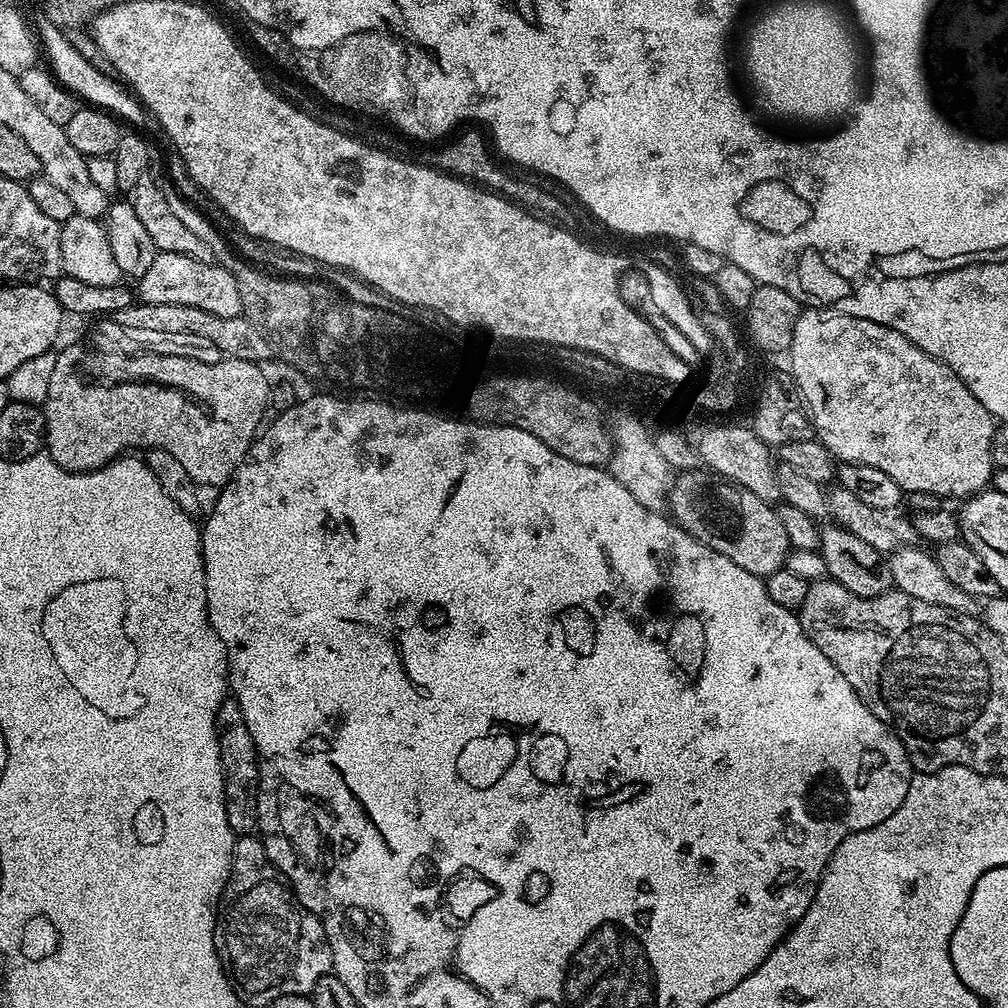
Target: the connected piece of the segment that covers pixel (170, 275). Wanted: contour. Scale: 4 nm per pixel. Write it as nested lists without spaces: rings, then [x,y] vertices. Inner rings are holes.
[[[157,252],[154,266],[138,278],[138,284],[139,299],[145,304],[174,302],[177,306],[198,306],[198,310],[210,310],[210,314],[218,314],[218,318],[234,318],[243,310],[242,294],[238,292],[238,282],[234,282],[230,270],[218,263],[207,264],[186,258],[186,254]]]

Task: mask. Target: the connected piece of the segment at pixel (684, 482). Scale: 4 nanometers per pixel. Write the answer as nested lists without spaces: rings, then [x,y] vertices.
[[[704,470],[681,471],[668,490],[666,508],[683,532],[730,558],[730,562],[738,562],[750,574],[767,578],[774,570],[785,567],[790,551],[786,530],[776,508],[769,501],[750,494],[750,490],[739,489]]]

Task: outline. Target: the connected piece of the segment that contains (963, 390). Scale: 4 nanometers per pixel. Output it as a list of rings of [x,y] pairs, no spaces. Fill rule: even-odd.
[[[805,307],[794,326],[792,347],[788,349],[786,356],[787,359],[792,359],[790,375],[796,381],[796,390],[800,393],[810,417],[815,439],[824,444],[829,454],[837,461],[845,464],[865,464],[882,470],[905,493],[921,492],[922,494],[934,494],[941,498],[947,498],[947,496],[967,498],[985,491],[989,487],[994,471],[992,439],[998,427],[997,421],[986,410],[986,406],[982,406],[982,402],[978,402],[978,398],[974,398],[974,394],[970,394],[968,387],[941,360],[935,360],[930,354],[923,352],[918,345],[910,342],[910,338],[898,334],[898,330],[890,330],[890,326],[882,326],[878,322],[870,322],[866,318],[854,318],[826,308]]]

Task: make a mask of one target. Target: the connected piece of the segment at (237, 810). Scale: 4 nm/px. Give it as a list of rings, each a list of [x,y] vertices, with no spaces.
[[[226,698],[220,704],[216,715],[216,737],[220,747],[220,761],[224,767],[226,822],[237,837],[251,836],[258,828],[260,762],[256,758],[254,738],[250,738],[250,730],[246,730],[246,718],[242,718],[240,704],[234,698]]]

